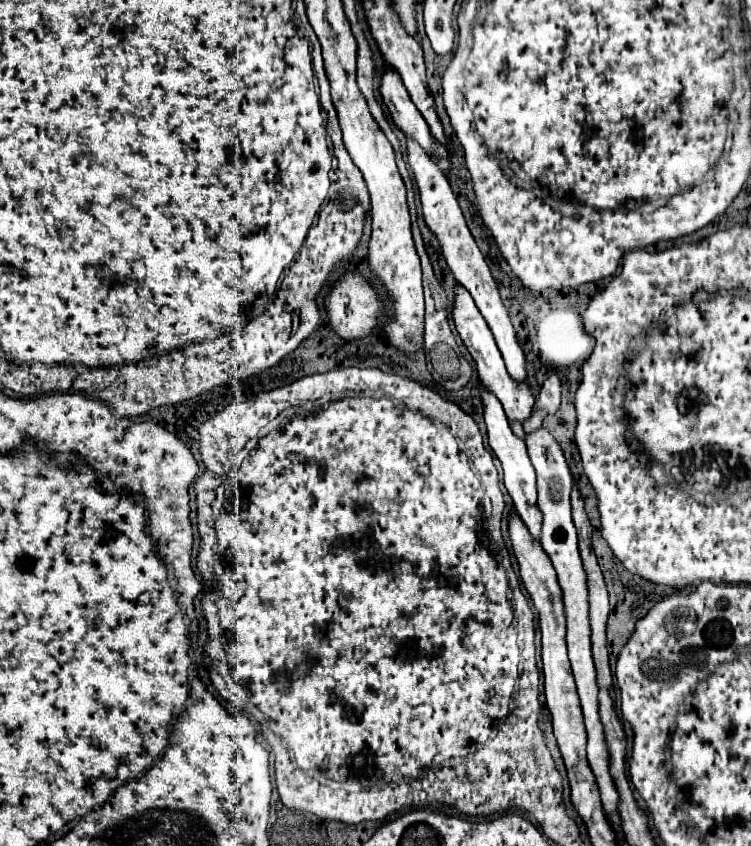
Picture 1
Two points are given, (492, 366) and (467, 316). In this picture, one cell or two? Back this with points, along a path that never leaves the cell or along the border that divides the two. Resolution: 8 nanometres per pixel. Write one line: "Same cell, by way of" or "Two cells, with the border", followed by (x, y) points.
Same cell, by way of (493, 355), (460, 319)

